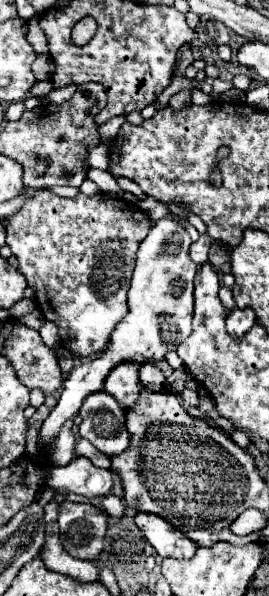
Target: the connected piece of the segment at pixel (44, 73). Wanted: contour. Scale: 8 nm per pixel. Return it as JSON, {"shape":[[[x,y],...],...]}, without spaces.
{"shape":[[[40,54],[36,56],[34,64],[32,64],[32,72],[34,72],[34,78],[36,80],[48,80],[54,72],[54,62],[48,54]]]}

